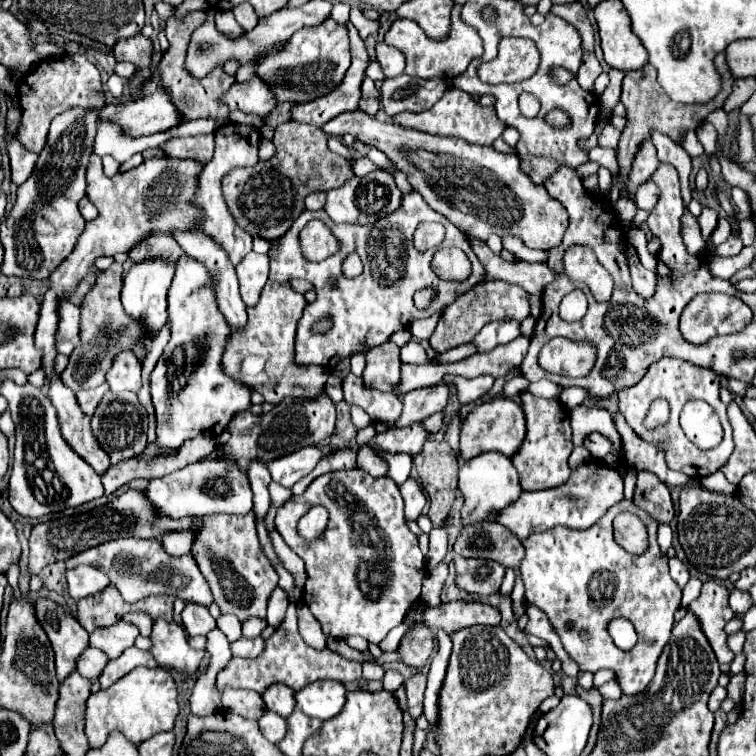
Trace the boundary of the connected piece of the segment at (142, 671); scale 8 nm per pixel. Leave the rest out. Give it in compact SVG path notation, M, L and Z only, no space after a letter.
M136 667L132 673L128 673L124 679L116 681L108 689L92 693L86 701L86 715L84 715L86 721L84 731L90 747L104 745L110 731L120 731L136 745L160 731L172 731L174 719L178 715L176 695L178 695L176 685L170 673L162 667L156 669Z

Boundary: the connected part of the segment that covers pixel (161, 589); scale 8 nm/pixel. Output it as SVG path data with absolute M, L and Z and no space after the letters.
M116 539L116 541L108 541L104 545L86 549L70 559L66 559L66 567L72 569L76 565L92 565L96 569L102 569L112 585L116 585L116 589L120 591L120 595L124 597L124 601L134 603L140 601L152 593L168 593L168 595L176 595L182 601L192 601L192 603L200 603L200 605L210 605L212 603L212 591L206 583L206 579L202 577L196 561L192 559L192 555L184 555L184 557L172 557L168 553L164 553L162 543L156 541L140 541L140 539Z

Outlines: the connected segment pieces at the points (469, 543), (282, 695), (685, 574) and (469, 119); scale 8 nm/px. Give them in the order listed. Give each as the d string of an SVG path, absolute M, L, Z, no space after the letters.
M478 523L460 529L454 543L454 551L462 557L490 559L504 567L518 569L524 559L524 547L520 539L500 523Z
M272 683L268 685L268 689L264 689L262 693L262 701L266 705L268 711L274 711L282 717L290 715L292 709L296 707L296 701L292 697L292 689L288 689L288 685L282 685L282 683Z
M672 557L669 558L668 565L670 576L683 589L690 579L688 564L678 559L678 557Z
M452 87L432 109L422 111L422 113L398 113L394 115L394 123L408 127L408 129L418 129L430 135L444 135L444 137L460 137L464 141L472 141L478 145L492 145L496 137L502 135L506 125L496 117L494 107L482 107L480 103L472 101L470 95L462 89Z

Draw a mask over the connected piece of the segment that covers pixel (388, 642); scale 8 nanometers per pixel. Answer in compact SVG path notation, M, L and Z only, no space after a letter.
M407 617L404 621L406 621L406 623L402 622L400 625L392 629L392 631L390 631L390 633L388 633L384 640L379 644L382 652L389 652L398 647L398 643L412 624L412 621Z

